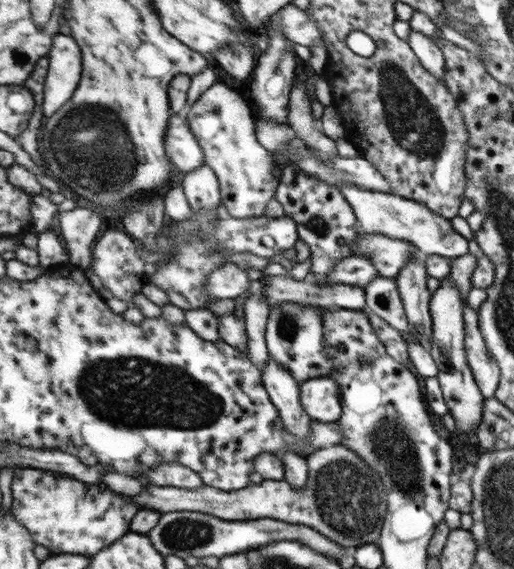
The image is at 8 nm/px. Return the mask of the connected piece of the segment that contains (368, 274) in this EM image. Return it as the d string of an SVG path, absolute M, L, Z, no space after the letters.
M357 254L343 259L326 275L328 275L328 284L342 283L364 288L370 279L378 275L378 270L369 256Z

